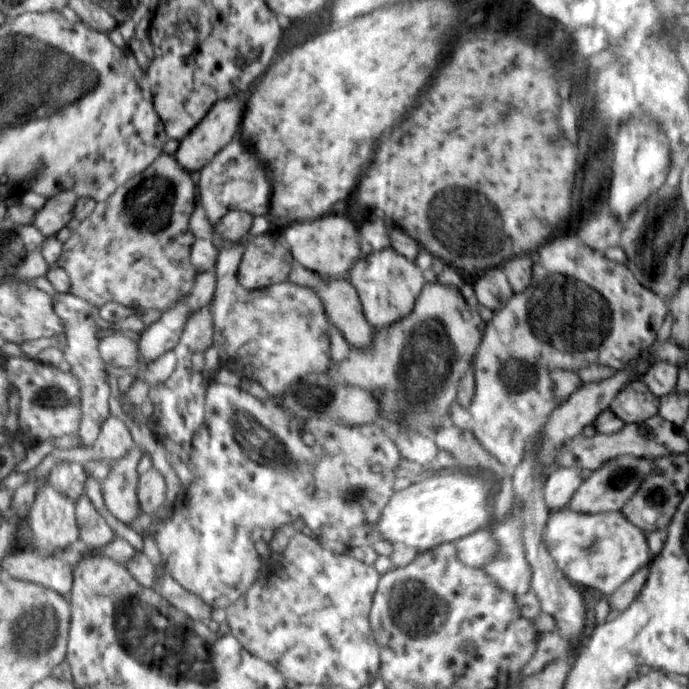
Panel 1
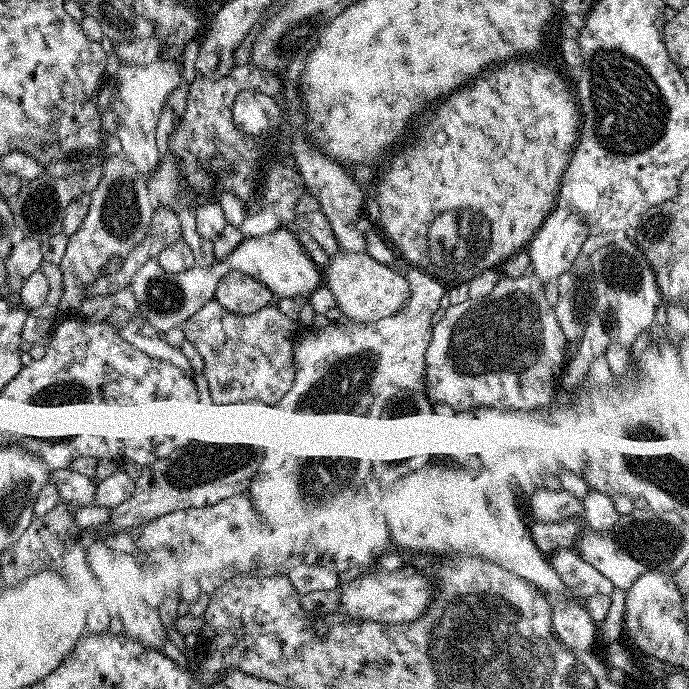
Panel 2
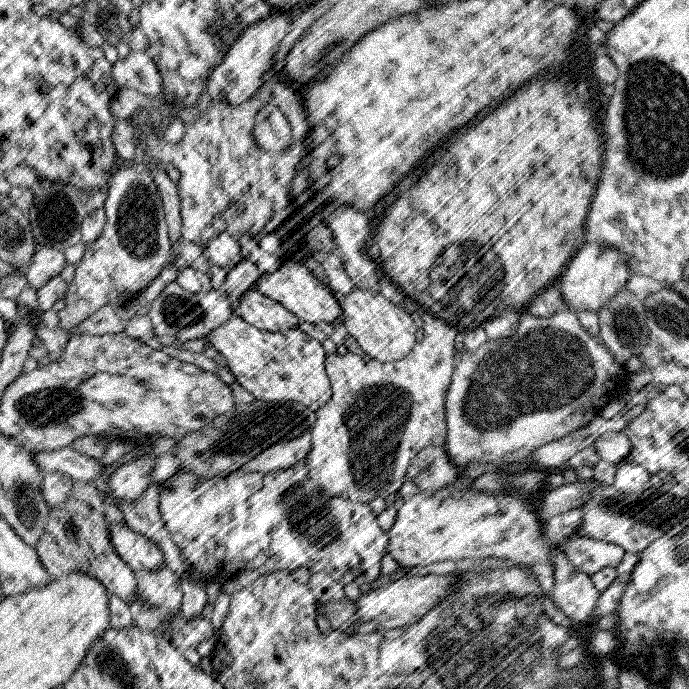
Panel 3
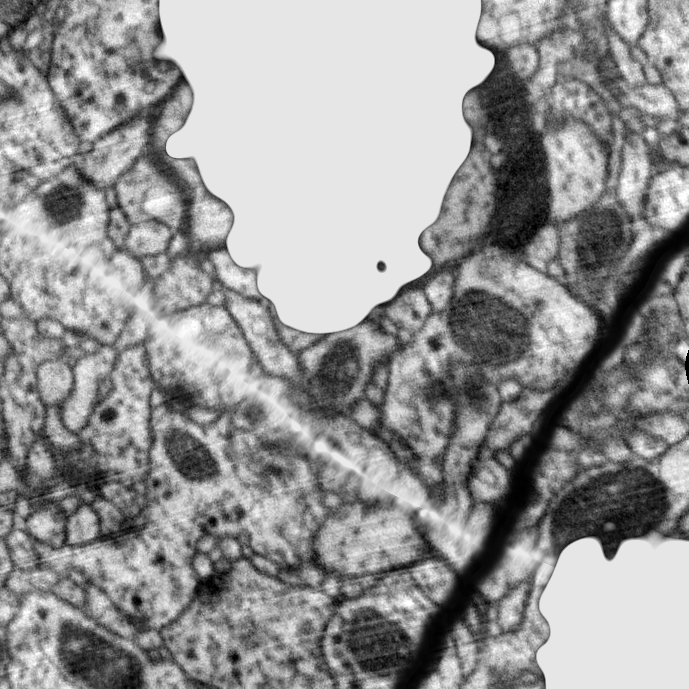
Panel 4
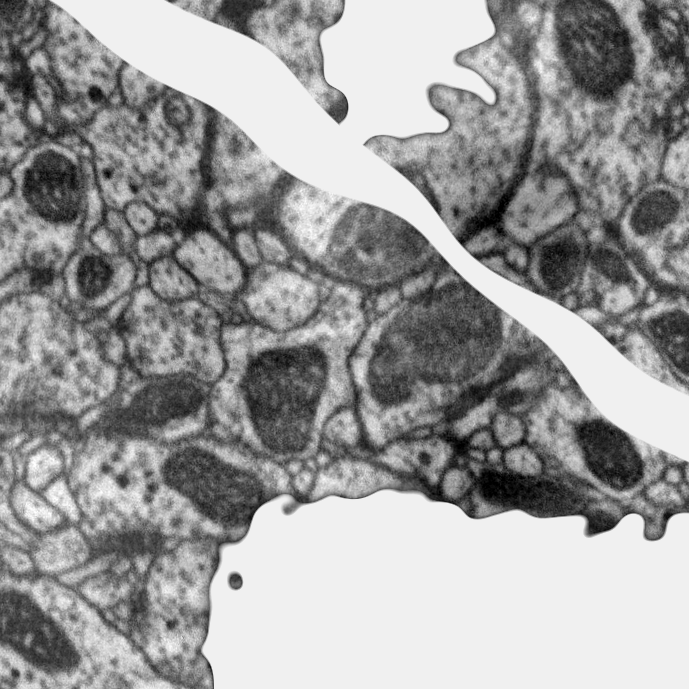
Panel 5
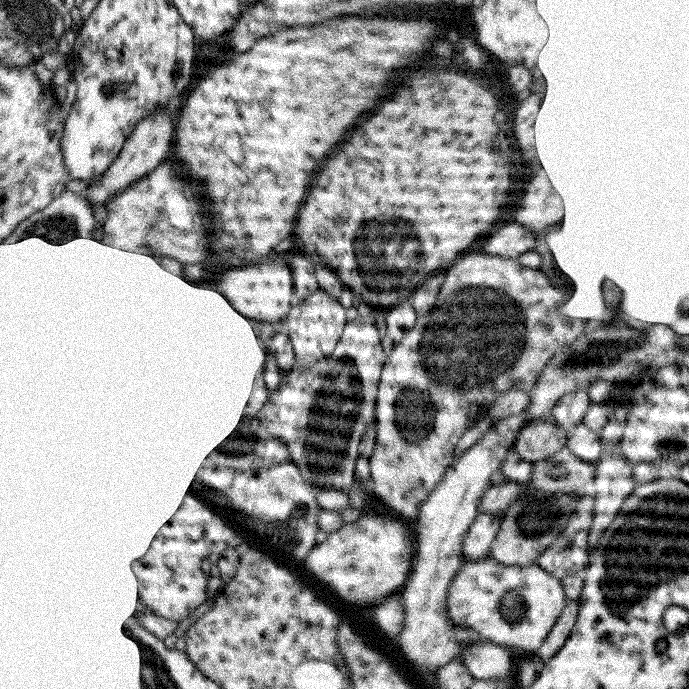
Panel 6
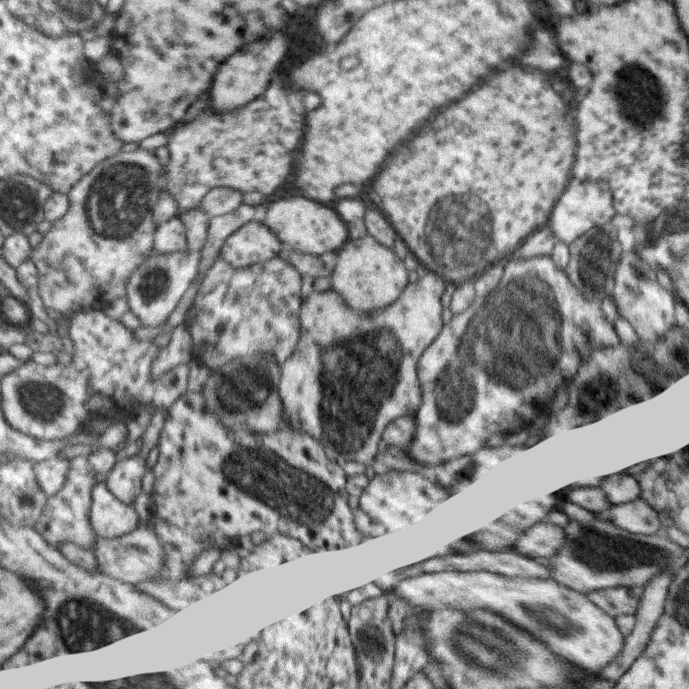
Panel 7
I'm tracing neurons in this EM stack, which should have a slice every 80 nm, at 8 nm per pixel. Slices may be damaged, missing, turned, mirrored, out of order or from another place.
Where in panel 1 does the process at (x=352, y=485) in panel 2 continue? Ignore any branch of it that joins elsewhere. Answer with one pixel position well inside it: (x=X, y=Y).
(x=414, y=371)

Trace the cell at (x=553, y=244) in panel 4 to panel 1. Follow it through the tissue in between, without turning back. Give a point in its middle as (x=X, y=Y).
(x=604, y=233)

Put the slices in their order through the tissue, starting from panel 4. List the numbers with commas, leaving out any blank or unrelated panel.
4, 1, 6, 7, 5, 3, 2

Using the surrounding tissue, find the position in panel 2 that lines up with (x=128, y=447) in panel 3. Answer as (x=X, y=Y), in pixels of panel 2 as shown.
(x=110, y=469)

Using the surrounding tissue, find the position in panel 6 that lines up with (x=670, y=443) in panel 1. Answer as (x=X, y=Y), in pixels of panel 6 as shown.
(x=585, y=478)

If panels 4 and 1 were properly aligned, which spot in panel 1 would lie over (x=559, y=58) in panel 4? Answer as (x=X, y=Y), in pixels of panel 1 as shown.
(x=637, y=34)

